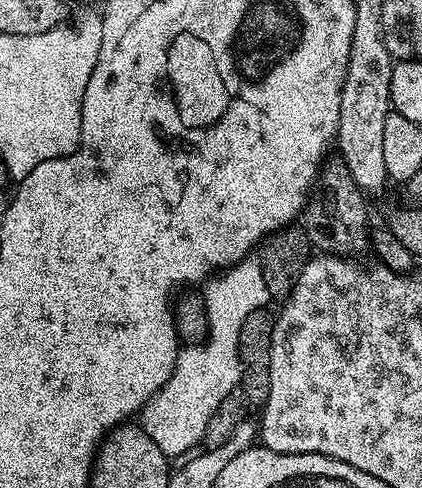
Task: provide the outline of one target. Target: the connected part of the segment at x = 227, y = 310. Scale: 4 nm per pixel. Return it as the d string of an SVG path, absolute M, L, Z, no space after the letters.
M255 256L243 258L236 266L212 277L202 287L201 293L207 305L211 329L207 341L199 346L183 346L180 349L173 376L169 376L167 383L141 411L143 431L171 460L190 455L196 449L194 446L204 441L210 417L217 412L222 401L230 399L234 390L236 393L241 382L241 326L248 319L249 312L262 310L269 302L263 269Z

